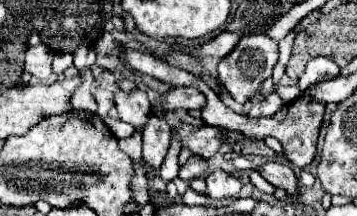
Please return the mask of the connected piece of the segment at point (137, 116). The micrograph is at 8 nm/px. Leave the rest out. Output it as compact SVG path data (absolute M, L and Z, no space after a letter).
M118 89L114 93L114 105L118 117L134 127L142 127L146 123L146 113L150 113L148 95L142 89L134 89L134 91Z

